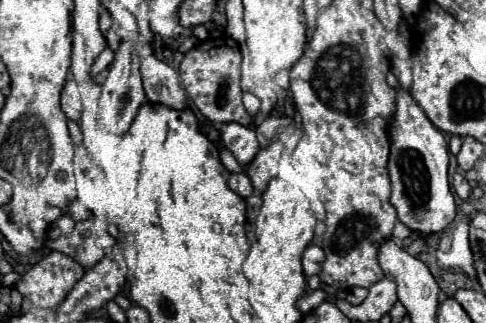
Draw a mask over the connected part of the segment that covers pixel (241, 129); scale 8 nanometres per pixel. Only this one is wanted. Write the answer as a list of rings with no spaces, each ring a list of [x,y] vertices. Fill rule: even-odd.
[[[225,123],[220,131],[223,145],[237,157],[241,165],[247,165],[253,161],[253,157],[259,151],[255,129],[239,125],[239,123]]]

